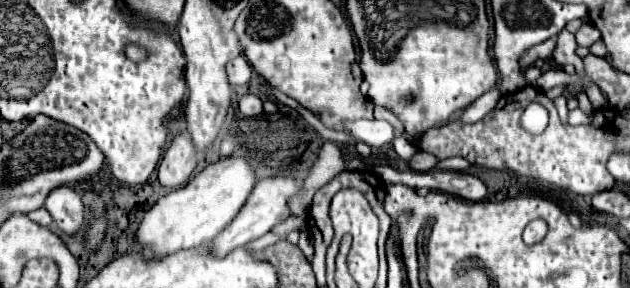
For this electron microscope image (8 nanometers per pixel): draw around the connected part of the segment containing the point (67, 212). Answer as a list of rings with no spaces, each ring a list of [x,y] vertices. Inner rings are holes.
[[[71,186],[53,188],[45,198],[45,208],[65,234],[75,234],[85,224],[83,198]]]

